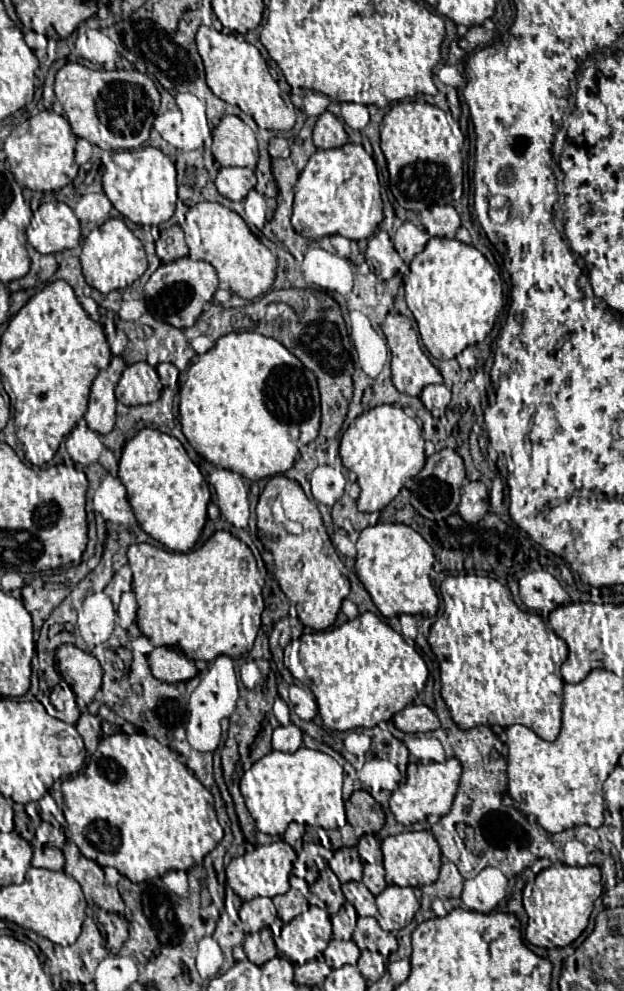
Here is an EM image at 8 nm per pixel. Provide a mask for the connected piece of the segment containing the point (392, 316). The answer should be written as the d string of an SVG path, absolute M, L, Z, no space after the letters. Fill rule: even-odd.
M390 312L382 324L382 332L392 350L392 384L396 386L398 392L408 394L408 396L418 396L424 386L442 382L440 372L434 368L430 358L420 350L418 336L412 328L412 322L406 316L402 316L400 312Z

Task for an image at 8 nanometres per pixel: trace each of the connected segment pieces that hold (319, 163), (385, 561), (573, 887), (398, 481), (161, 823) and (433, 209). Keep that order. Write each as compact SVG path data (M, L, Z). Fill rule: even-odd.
M344 144L340 148L316 150L294 186L292 226L304 238L322 238L340 234L350 240L370 238L382 222L382 198L378 170L362 144Z
M376 524L360 532L356 540L356 574L368 590L372 602L382 616L400 614L434 616L438 612L438 596L430 584L434 552L430 544L406 524Z
M550 866L536 876L533 890L523 894L523 906L528 915L525 940L542 948L564 948L572 944L588 926L588 918L594 908L594 900L600 898L604 886L598 866Z
M382 404L360 414L344 432L340 442L342 464L356 472L360 484L358 510L376 512L388 506L408 478L414 478L426 462L420 426L402 408Z
M112 734L108 738L102 738L100 744L98 744L98 750L92 754L90 758L90 764L78 772L76 776L68 778L62 782L62 794L64 794L64 804L66 804L66 810L64 810L64 816L66 816L66 822L68 822L68 828L70 828L70 834L72 834L72 840L76 842L76 846L80 848L80 852L94 860L96 864L100 864L102 868L104 866L112 866L116 868L122 876L130 878L132 882L144 882L144 880L150 880L150 878L156 878L156 876L164 876L166 872L170 870L190 870L192 866L200 864L204 860L204 856L216 848L216 844L222 840L224 832L222 832L222 826L218 824L218 818L216 818L216 812L214 812L214 798L210 794L210 790L186 768L186 764L182 764L178 760L178 752L170 750L168 746L162 746L156 738L152 736L146 736L146 734Z
M452 205L430 206L422 210L418 216L430 236L454 238L456 230L460 228L460 216Z

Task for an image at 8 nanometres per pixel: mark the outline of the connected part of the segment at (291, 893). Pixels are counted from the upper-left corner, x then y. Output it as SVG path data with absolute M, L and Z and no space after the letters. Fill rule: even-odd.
M291 875L289 879L290 890L282 896L274 896L274 906L278 910L278 916L282 918L282 922L290 922L292 918L296 918L298 914L306 912L310 905L308 900L304 898L304 894L298 888L306 888L309 890L309 886L304 879L301 879L295 875Z

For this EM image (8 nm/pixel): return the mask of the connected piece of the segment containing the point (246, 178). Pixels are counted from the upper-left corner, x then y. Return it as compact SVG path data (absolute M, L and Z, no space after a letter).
M220 168L216 178L218 192L234 202L244 200L254 186L256 186L256 176L250 168Z

